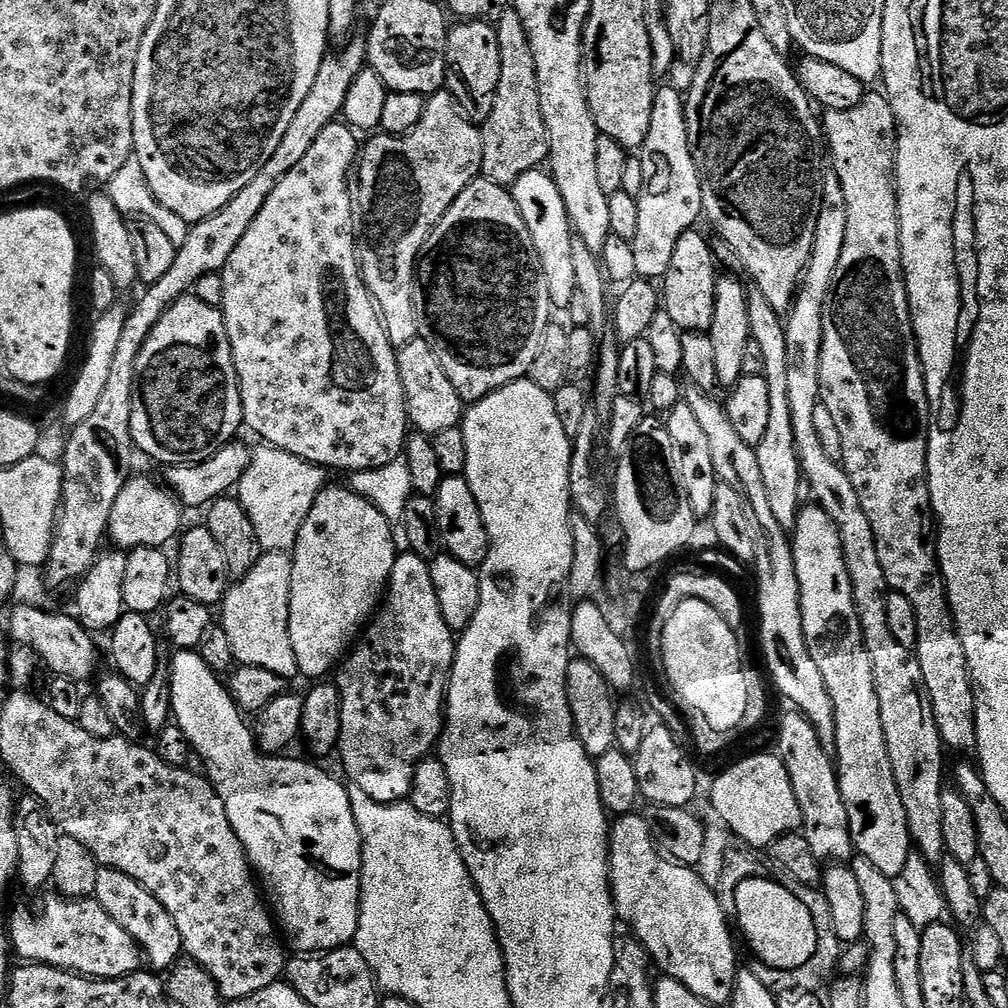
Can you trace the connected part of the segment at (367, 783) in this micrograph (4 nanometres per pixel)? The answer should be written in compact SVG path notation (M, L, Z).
M401 551L394 562L386 599L378 615L367 625L362 639L347 653L334 676L334 683L342 694L338 758L344 763L347 779L370 794L374 802L399 804L411 797L416 764L437 747L444 730L448 682L456 662L457 643L434 590L431 563L417 552Z

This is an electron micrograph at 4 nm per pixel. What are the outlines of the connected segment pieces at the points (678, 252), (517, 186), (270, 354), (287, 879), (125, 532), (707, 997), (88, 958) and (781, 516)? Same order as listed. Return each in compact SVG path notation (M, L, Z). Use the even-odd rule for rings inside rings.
M700 230L682 234L678 246L674 249L674 258L670 270L662 278L662 308L674 318L681 333L708 332L714 322L714 304L716 302L716 282L718 279L718 261L713 245L708 245Z
M535 168L526 174L522 174L510 186L510 191L530 234L534 238L534 250L538 250L540 261L546 274L546 286L550 286L550 298L553 309L568 308L572 304L572 299L577 299L576 291L576 271L574 270L574 229L570 218L566 214L566 202L562 202L562 194L556 185L551 171Z
M343 122L326 126L322 134L318 134L318 142L310 146L306 158L298 162L285 177L278 182L274 192L262 206L250 228L246 230L242 240L230 254L224 271L220 273L225 290L225 302L222 307L226 330L230 338L230 346L234 354L234 366L240 383L240 397L244 411L244 424L252 432L261 436L265 445L281 448L292 452L298 458L308 460L325 470L337 468L340 472L355 474L365 472L371 468L382 468L401 459L405 455L408 437L410 435L410 421L408 419L408 403L402 384L402 374L396 361L398 350L390 342L384 329L384 322L380 318L380 309L368 287L364 285L364 277L360 275L360 257L358 255L358 220L354 215L354 192L348 189L348 175L353 175L358 164L358 157L362 151L361 141L357 133Z
M180 650L175 655L177 655L176 658L172 664L170 663L174 722L180 727L182 734L186 734L186 738L191 742L193 753L197 757L201 756L208 763L206 775L212 781L216 793L220 795L226 806L226 818L230 818L230 826L234 826L234 834L238 834L238 842L242 842L242 846L246 850L248 863L252 865L252 871L258 877L259 883L274 909L275 919L278 921L283 935L286 940L286 935L288 935L289 942L296 947L295 951L300 954L323 954L332 952L335 948L349 947L356 939L358 918L360 917L360 867L362 866L362 846L364 843L360 841L360 831L358 830L358 822L354 818L354 810L350 810L347 787L341 781L334 779L329 772L324 771L319 763L307 764L304 760L287 760L289 757L284 754L265 754L261 752L249 721L248 724L244 721L246 719L245 713L232 699L225 681L200 657L199 651Z
M133 475L122 486L122 494L118 494L118 502L114 502L114 510L110 516L108 536L117 549L164 548L181 535L180 523L186 515L175 492L163 483L151 480L148 476Z
M629 814L619 817L611 825L608 834L608 878L612 882L612 900L616 904L616 914L621 921L624 920L628 924L632 924L635 939L639 940L640 945L645 948L649 954L651 963L661 968L664 976L673 976L678 982L682 982L682 986L686 986L691 992L696 994L698 998L702 998L706 1002L710 1002L713 1006L720 1004L727 1005L732 998L732 991L736 985L736 974L738 965L736 965L736 948L732 945L732 932L728 929L728 920L724 917L726 908L719 904L718 898L711 883L707 884L696 868L688 868L685 864L675 864L673 860L662 858L662 853L656 847L656 841L653 840L650 831L650 824L647 819L644 820L640 814Z
M52 894L41 906L40 913L31 912L20 904L13 910L7 926L11 951L15 955L17 952L24 962L49 964L52 968L93 980L117 980L142 968L139 944L92 898L69 900Z
M752 290L748 293L750 306L750 330L752 339L762 346L762 355L766 358L764 377L770 386L770 423L766 426L766 438L755 445L758 466L762 466L762 482L766 485L766 494L770 497L770 510L774 510L774 518L785 530L796 527L796 519L802 507L800 501L800 484L802 488L802 473L800 459L796 453L794 440L794 422L791 421L790 393L786 387L788 374L788 350L786 348L785 321L781 313L770 306L760 291Z

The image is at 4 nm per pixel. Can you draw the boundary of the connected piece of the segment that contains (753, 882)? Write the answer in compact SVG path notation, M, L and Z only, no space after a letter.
M760 874L753 875L737 888L734 913L740 919L740 928L749 946L756 951L757 961L775 969L800 969L815 952L814 921L799 896L783 884L763 878Z

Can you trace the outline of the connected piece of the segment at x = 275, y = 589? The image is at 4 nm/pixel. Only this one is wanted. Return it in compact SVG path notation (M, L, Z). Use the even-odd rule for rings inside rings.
M264 552L255 567L247 575L239 577L224 595L224 621L222 627L230 638L237 665L261 667L285 678L295 677L298 662L294 658L294 646L290 642L290 594L292 593L292 557L286 552Z

